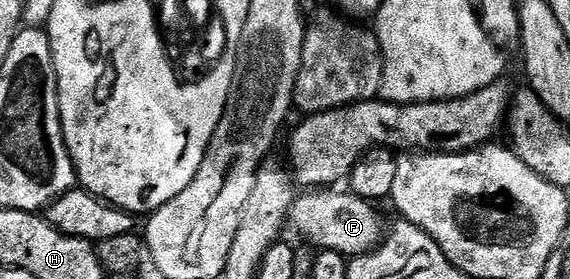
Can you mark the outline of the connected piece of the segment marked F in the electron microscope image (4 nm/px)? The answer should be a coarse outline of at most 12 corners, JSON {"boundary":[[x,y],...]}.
{"boundary":[[339,188],[296,197],[289,230],[350,260],[385,237],[372,203]]}

